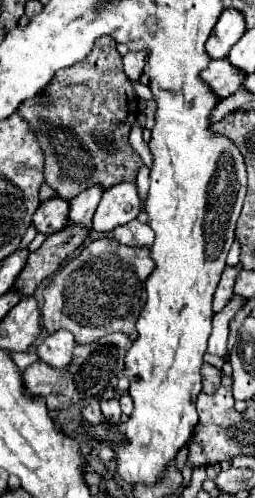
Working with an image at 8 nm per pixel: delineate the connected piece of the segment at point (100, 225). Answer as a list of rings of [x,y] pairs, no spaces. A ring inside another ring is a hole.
[[[121,182],[119,186],[109,188],[93,218],[95,232],[111,232],[115,226],[127,224],[137,218],[141,212],[141,198],[135,182]]]

